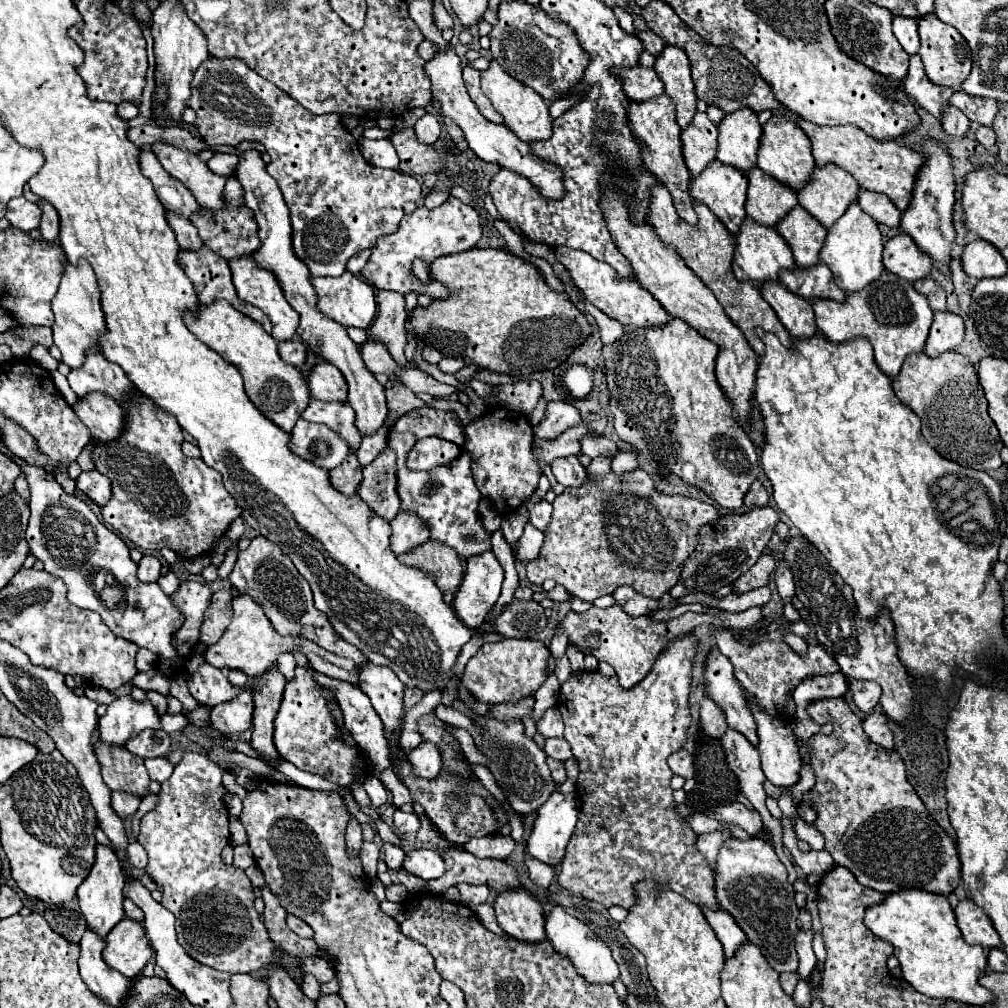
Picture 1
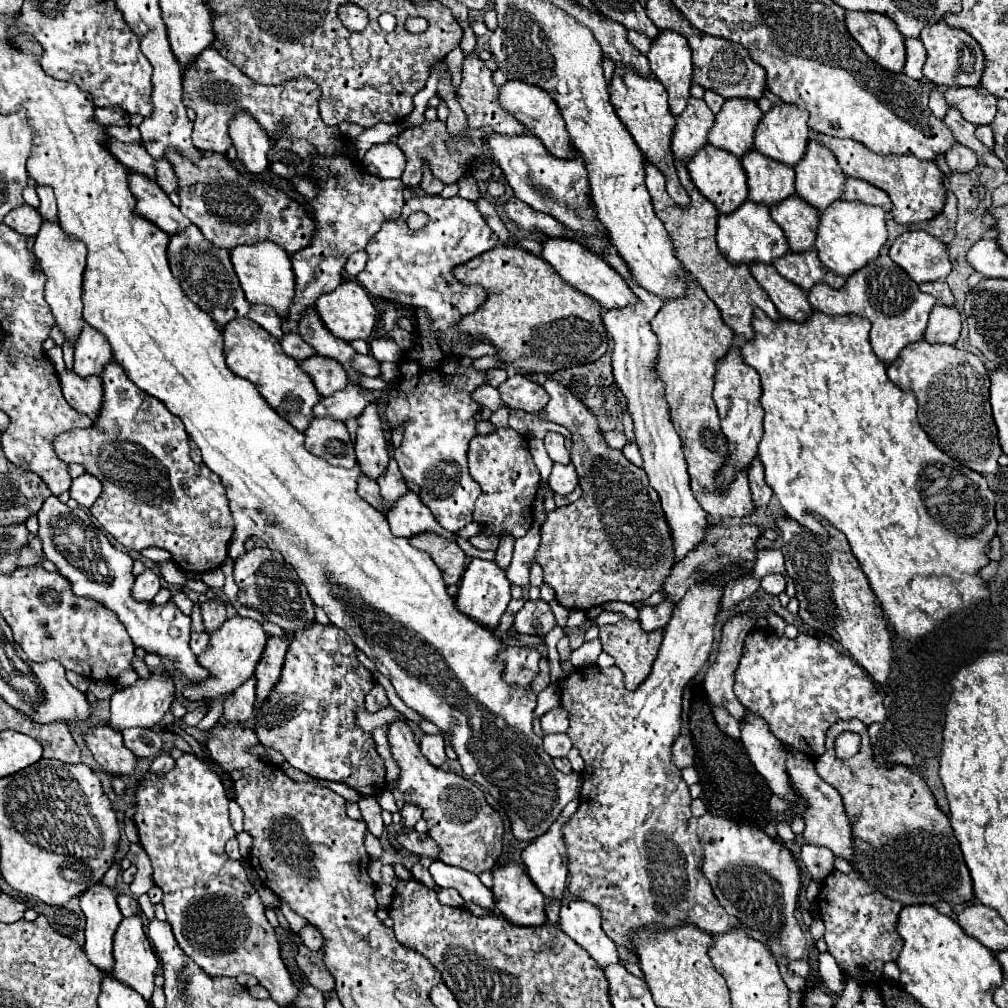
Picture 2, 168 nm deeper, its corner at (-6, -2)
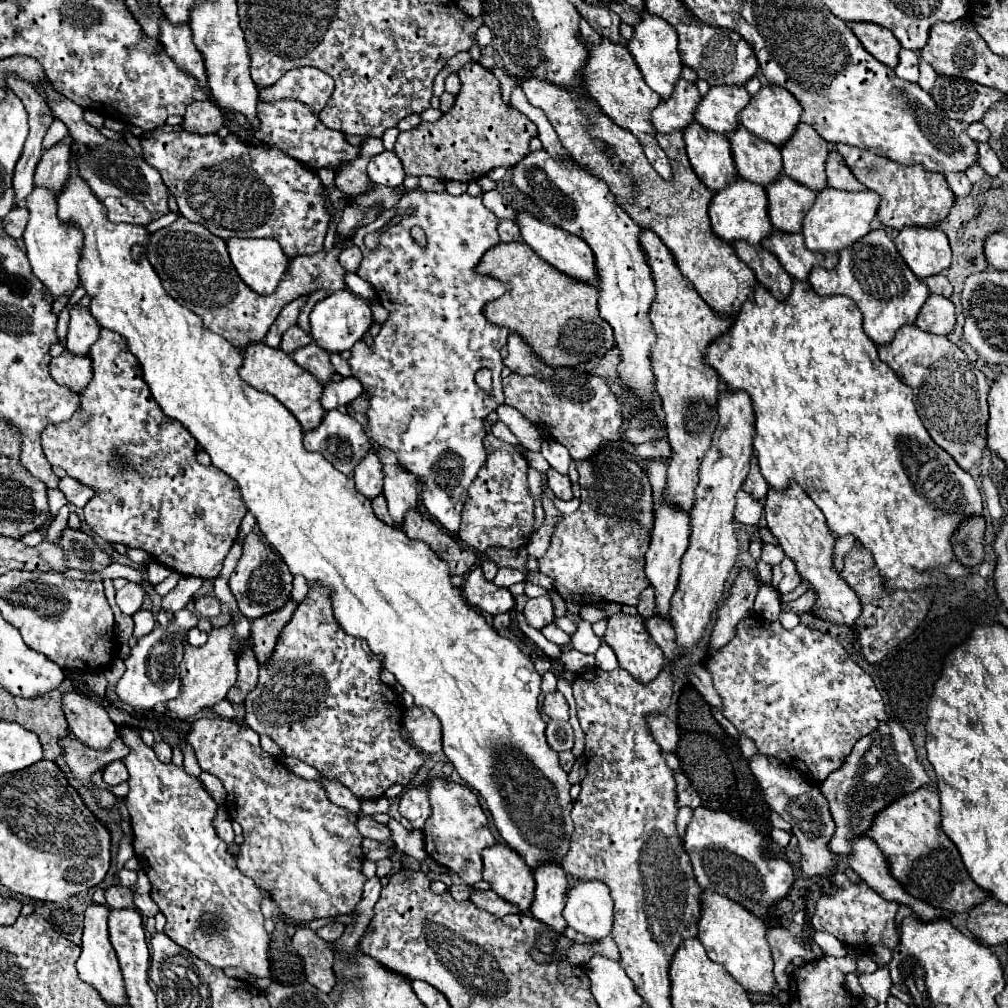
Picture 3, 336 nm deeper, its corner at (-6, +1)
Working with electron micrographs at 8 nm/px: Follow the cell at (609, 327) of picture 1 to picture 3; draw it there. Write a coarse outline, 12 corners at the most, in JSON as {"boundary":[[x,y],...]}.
{"boundary":[[499,191],[483,193],[483,205],[499,219],[517,221],[517,213]]}

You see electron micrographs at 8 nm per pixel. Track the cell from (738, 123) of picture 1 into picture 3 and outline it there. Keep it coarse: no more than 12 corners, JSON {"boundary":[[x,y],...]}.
{"boundary":[[711,87],[695,111],[707,131],[733,135],[745,87]]}

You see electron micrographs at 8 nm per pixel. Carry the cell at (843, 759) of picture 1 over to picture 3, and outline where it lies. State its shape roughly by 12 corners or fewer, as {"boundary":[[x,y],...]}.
{"boundary":[[921,787],[869,835],[909,895],[949,913],[989,897]]}

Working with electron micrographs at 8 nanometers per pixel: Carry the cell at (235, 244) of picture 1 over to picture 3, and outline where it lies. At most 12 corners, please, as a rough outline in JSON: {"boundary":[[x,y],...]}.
{"boundary":[[151,133],[143,157],[221,239],[323,249],[317,173],[235,135]]}

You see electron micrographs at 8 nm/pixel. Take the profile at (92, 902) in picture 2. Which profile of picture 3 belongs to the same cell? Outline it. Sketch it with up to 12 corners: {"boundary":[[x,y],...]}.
{"boundary":[[91,903],[77,971],[107,1005],[127,1003],[109,907]]}

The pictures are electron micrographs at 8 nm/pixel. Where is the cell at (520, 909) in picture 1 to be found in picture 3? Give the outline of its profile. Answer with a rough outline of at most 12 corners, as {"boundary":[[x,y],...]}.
{"boundary":[[507,845],[483,851],[483,879],[529,911],[533,869]]}

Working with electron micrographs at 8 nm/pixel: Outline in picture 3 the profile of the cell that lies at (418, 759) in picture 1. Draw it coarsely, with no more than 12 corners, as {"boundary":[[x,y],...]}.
{"boundary":[[411,707],[403,725],[423,753],[443,751],[439,719]]}

